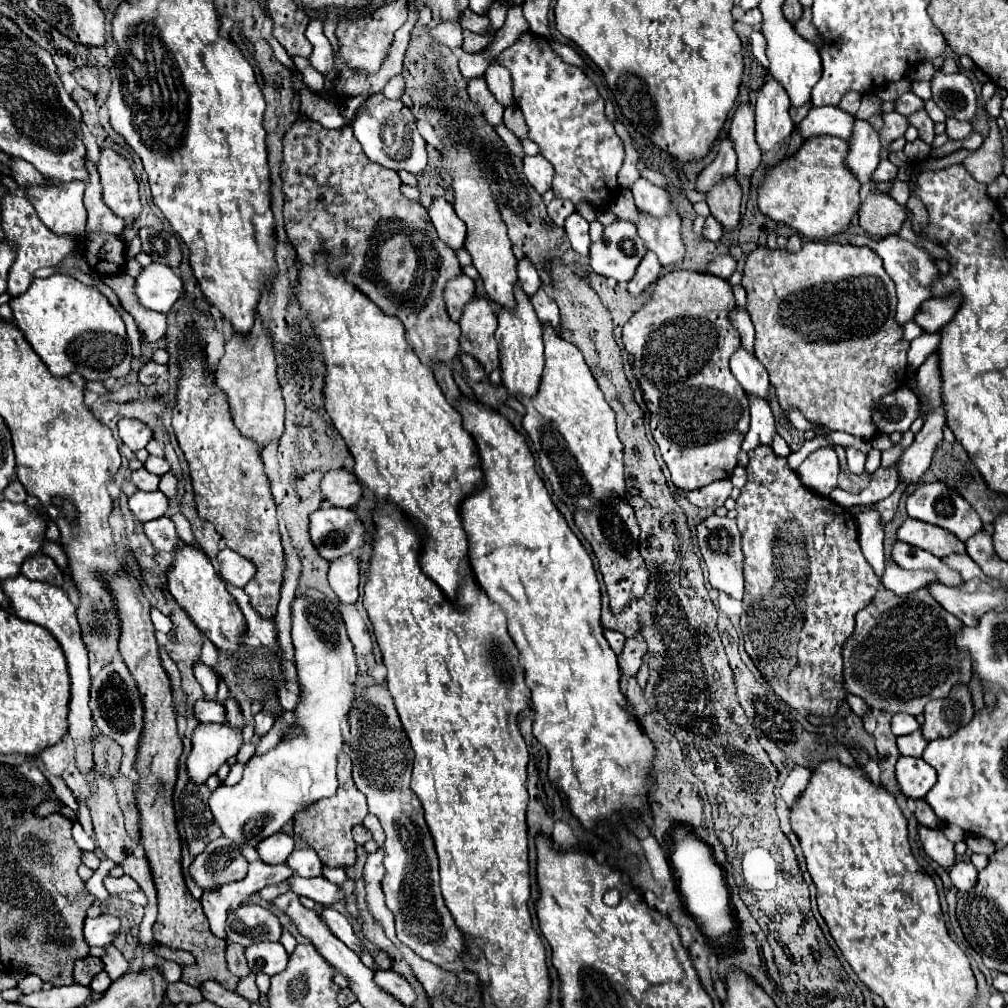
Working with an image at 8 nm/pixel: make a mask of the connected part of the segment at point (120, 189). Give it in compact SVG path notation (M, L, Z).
M102 150L98 172L104 204L128 224L134 222L142 212L142 204L138 196L138 182L128 160L114 150Z

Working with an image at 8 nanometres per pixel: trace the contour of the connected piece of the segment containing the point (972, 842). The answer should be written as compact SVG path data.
M968 836L968 838L966 838L966 844L968 844L968 848L970 848L972 852L976 852L976 854L986 854L986 856L994 854L994 850L996 850L996 844L994 844L992 840L986 840L984 836Z

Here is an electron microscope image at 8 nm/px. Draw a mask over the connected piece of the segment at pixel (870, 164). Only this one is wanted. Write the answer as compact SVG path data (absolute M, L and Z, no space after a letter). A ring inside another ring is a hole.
M856 120L854 132L848 140L846 168L858 178L862 186L872 180L872 174L878 166L878 152L880 152L878 132L870 128L866 120Z

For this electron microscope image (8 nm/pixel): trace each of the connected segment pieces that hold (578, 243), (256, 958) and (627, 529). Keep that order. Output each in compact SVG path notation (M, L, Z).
M574 212L574 214L570 214L570 218L566 218L564 230L566 230L568 238L570 238L572 248L574 248L578 254L588 256L588 248L590 248L588 222L586 222L578 212Z
M262 942L246 948L246 960L248 960L248 968L254 974L264 972L268 976L274 976L286 968L288 954L284 946L278 942Z
M610 494L606 496L606 500L594 504L594 510L574 510L574 522L578 530L584 534L584 538L590 542L598 558L600 572L604 576L604 584L610 596L612 612L620 612L634 598L640 598L648 586L648 570L638 552L640 528L634 518L634 510L628 506L624 498Z

